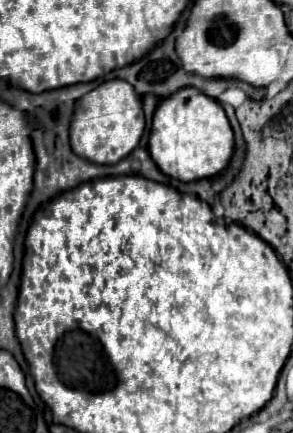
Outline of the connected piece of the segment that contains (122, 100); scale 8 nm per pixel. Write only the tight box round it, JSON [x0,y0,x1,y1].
[70,79,144,165]

